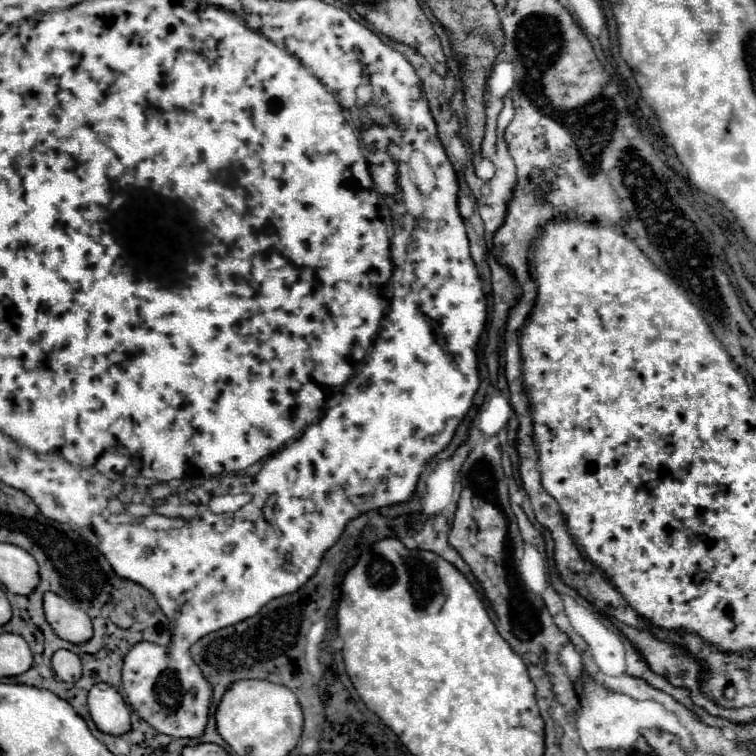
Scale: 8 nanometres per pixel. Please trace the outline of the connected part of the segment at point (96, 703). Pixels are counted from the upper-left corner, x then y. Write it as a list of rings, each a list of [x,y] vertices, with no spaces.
[[[96,683],[88,693],[88,709],[102,733],[122,735],[130,729],[130,709],[112,685]]]

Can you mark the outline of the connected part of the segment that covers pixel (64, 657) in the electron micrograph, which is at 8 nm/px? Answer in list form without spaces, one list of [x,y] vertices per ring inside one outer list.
[[[58,649],[52,655],[52,667],[54,667],[58,679],[66,681],[66,683],[74,683],[82,675],[80,659],[72,651],[66,651],[66,649]]]

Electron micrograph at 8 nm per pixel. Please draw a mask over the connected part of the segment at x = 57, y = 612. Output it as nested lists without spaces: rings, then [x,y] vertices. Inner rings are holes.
[[[44,593],[44,615],[60,639],[84,643],[92,637],[90,617],[56,593]]]

